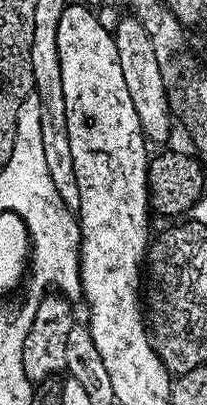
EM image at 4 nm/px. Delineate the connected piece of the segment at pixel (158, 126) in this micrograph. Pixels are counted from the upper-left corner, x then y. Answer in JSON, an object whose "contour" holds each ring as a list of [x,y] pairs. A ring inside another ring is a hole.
{"contour":[[[133,16],[123,19],[117,28],[115,27],[113,33],[118,58],[121,60],[121,70],[129,84],[129,96],[133,96],[133,108],[137,108],[137,116],[141,120],[143,133],[152,143],[163,142],[171,134],[173,115],[150,34]]]}

